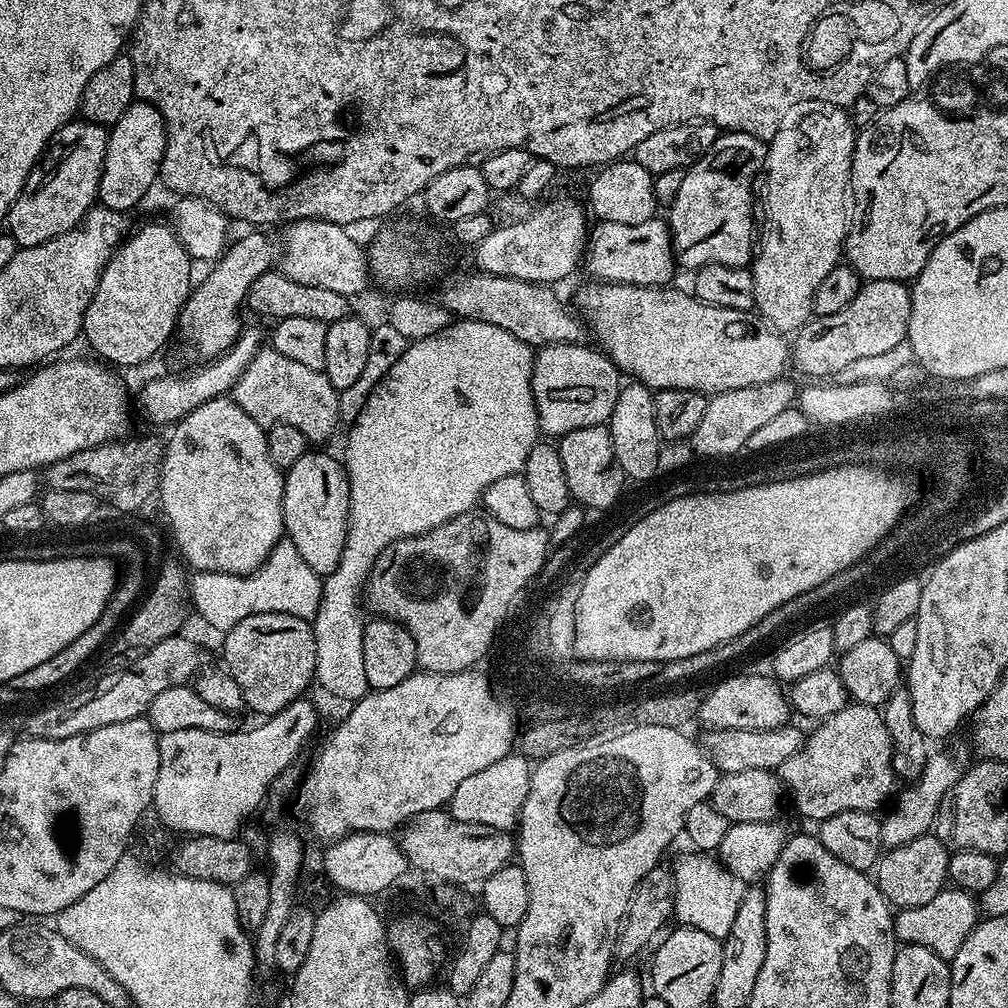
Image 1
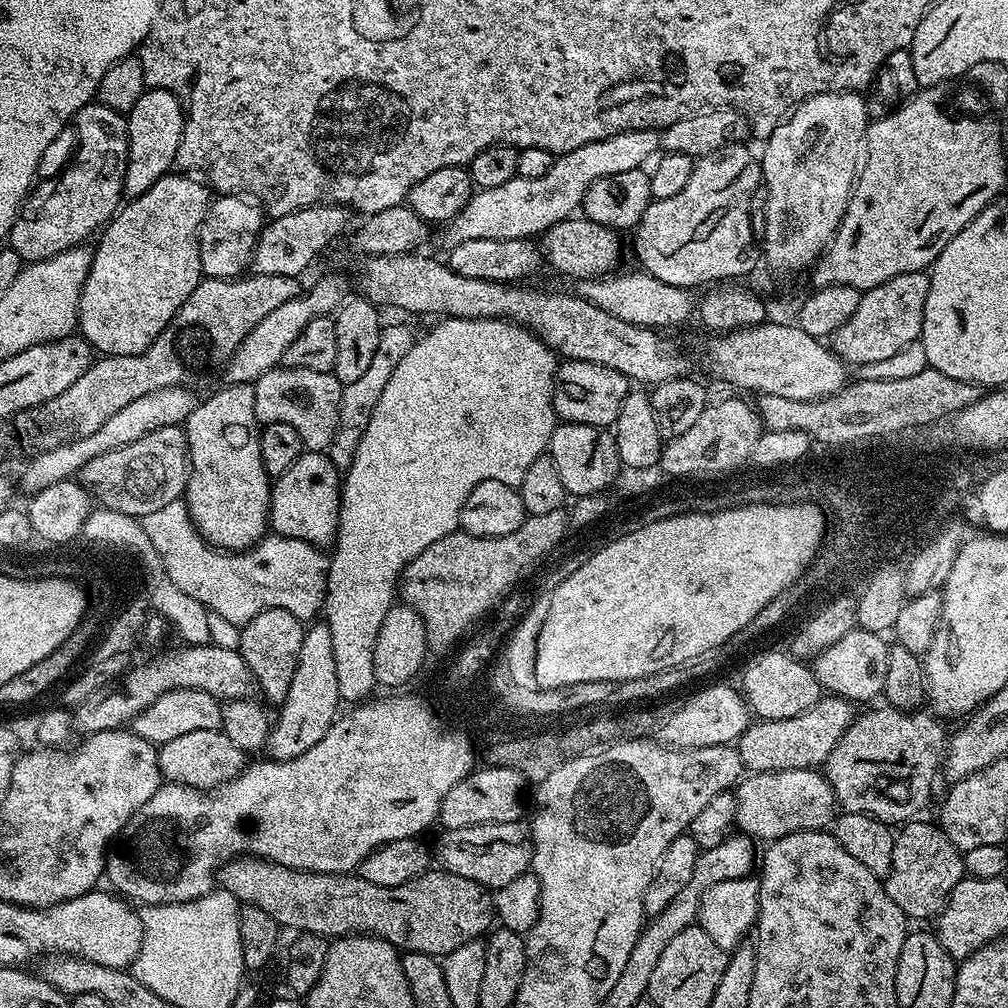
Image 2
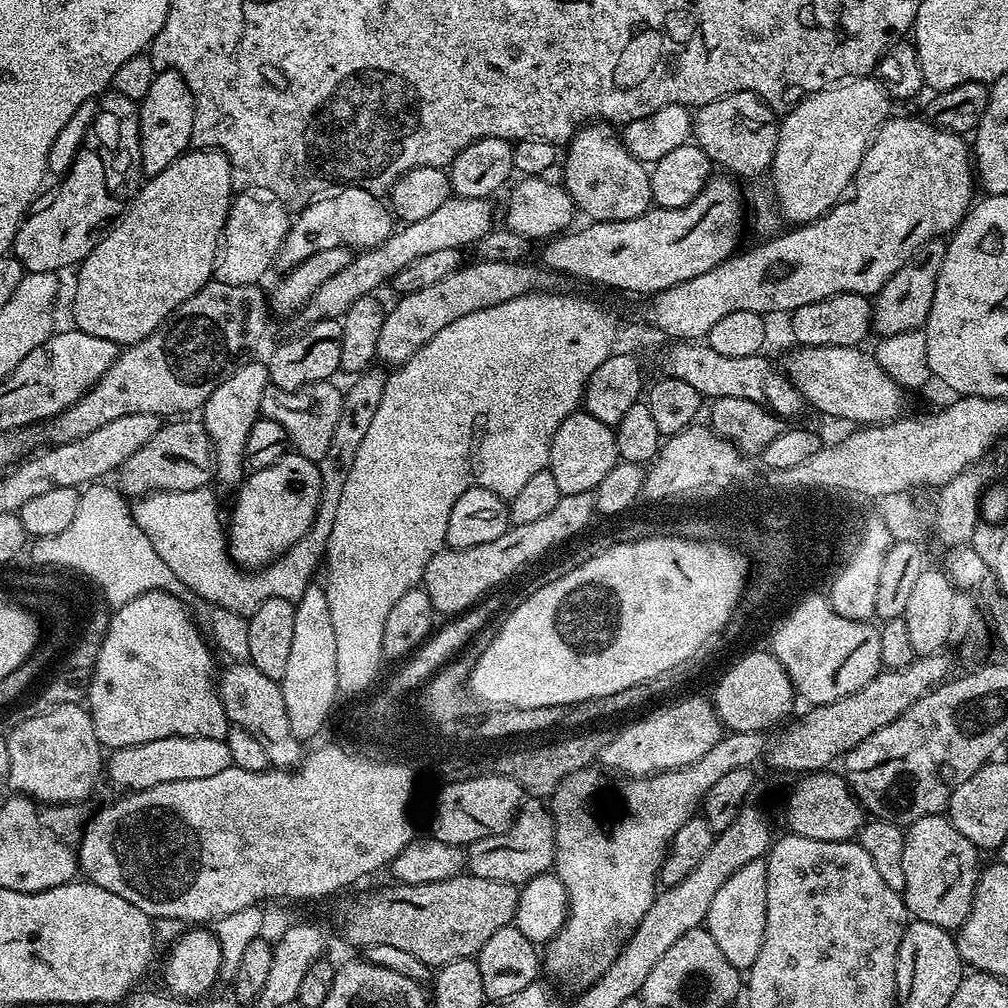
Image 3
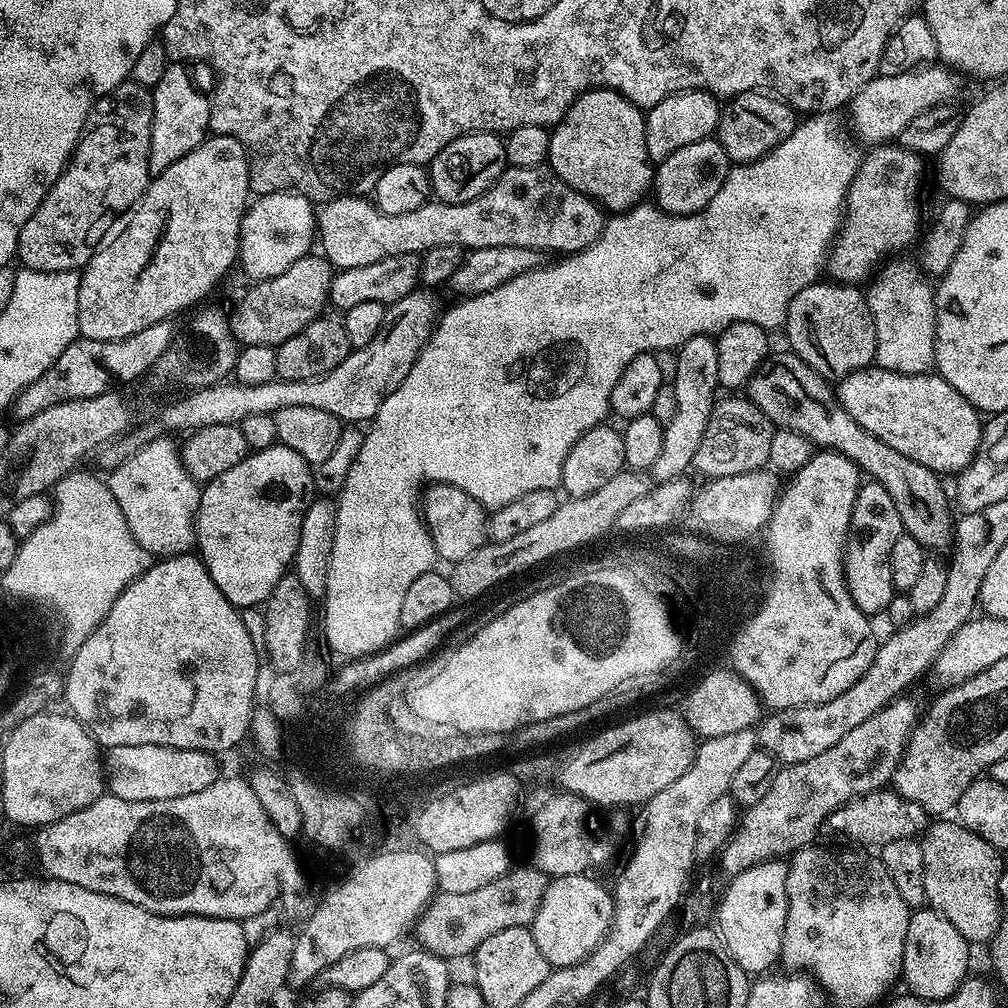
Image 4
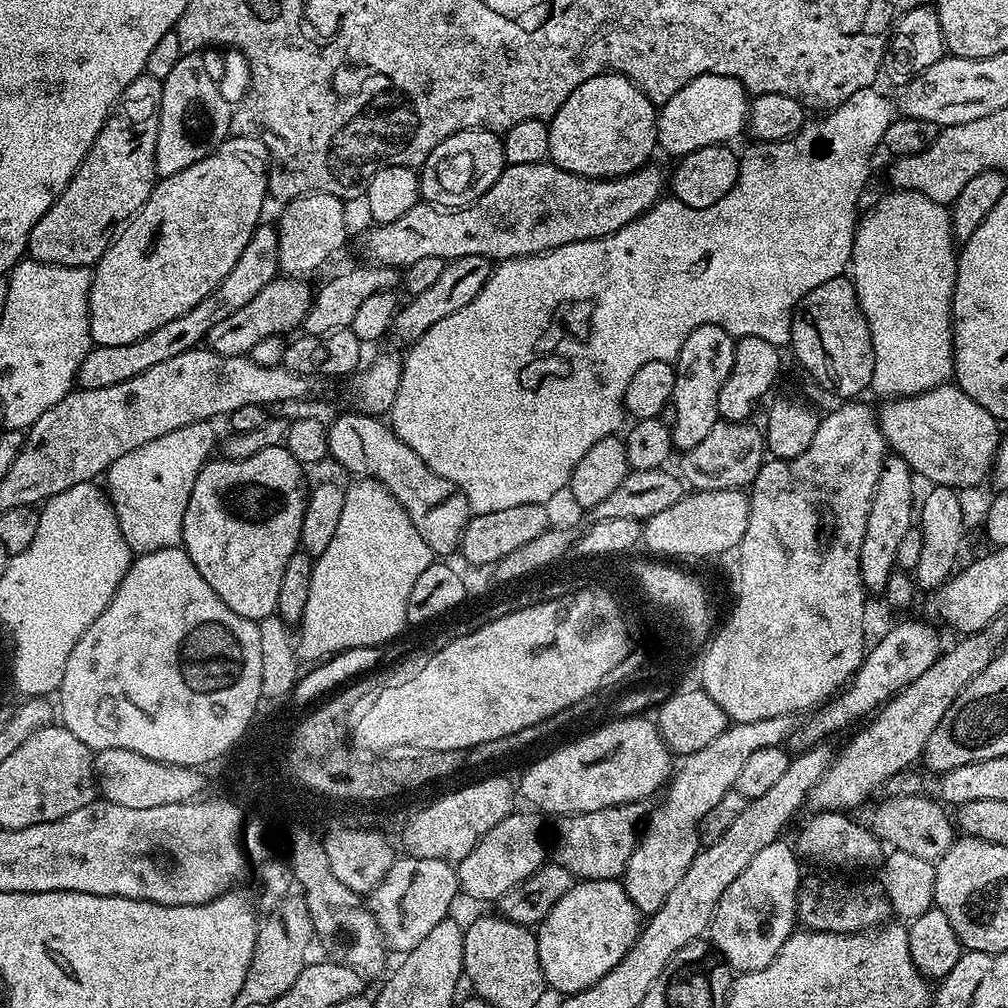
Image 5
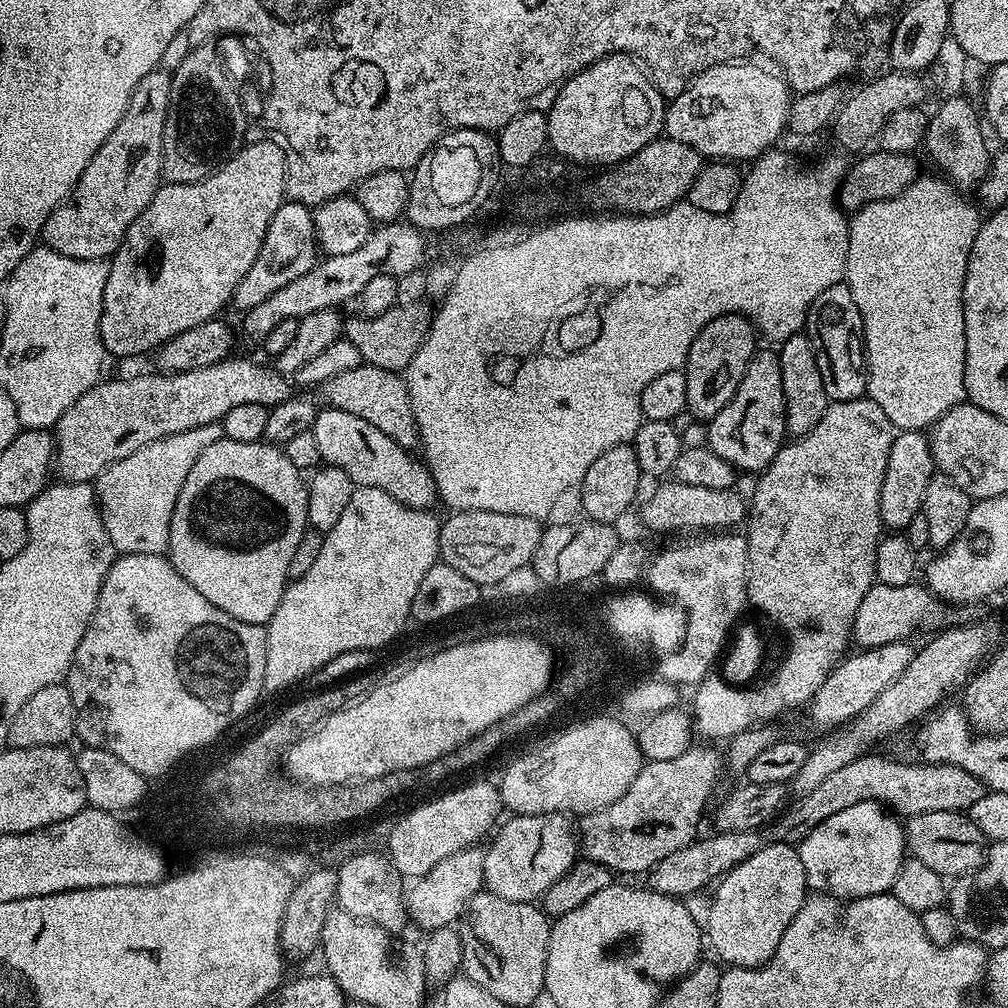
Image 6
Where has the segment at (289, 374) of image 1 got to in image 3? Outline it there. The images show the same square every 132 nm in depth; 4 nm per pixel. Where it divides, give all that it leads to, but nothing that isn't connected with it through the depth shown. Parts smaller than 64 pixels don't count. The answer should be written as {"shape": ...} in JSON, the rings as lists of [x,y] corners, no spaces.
{"shape":[[[323,380],[292,390],[269,386],[262,394],[260,416],[278,422],[278,426],[286,430],[291,447],[295,451],[307,460],[319,462],[330,448],[330,438],[334,438],[334,429],[337,428],[338,417],[342,414],[344,394],[334,385],[332,380]]]}

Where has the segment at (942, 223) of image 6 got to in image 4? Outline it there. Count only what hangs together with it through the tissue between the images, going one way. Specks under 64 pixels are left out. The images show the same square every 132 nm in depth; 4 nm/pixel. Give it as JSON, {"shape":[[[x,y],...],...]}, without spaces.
{"shape":[[[883,272],[871,281],[872,289],[866,292],[876,331],[875,363],[891,372],[915,376],[927,373],[936,359],[936,301],[933,285],[926,284],[925,277],[920,277],[916,272]]]}

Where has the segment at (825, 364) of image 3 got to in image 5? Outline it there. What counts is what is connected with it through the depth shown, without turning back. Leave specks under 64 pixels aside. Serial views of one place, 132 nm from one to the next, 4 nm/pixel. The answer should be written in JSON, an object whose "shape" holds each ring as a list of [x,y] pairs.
{"shape":[[[955,383],[940,384],[917,396],[892,398],[885,404],[878,412],[884,443],[912,467],[917,477],[925,476],[932,486],[941,484],[957,490],[989,479],[1000,445],[1001,425]]]}

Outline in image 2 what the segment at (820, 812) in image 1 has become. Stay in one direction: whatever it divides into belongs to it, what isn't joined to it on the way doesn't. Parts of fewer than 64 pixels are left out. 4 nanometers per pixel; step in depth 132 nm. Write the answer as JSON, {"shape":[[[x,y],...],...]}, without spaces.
{"shape":[[[883,706],[884,708],[876,708],[873,712],[857,715],[853,720],[852,725],[849,726],[842,734],[842,738],[834,746],[834,750],[828,755],[827,760],[822,765],[824,777],[832,784],[832,789],[836,795],[836,803],[844,812],[861,812],[867,816],[874,817],[875,820],[880,820],[889,826],[903,826],[913,818],[919,817],[920,812],[928,804],[928,799],[932,796],[932,783],[935,782],[936,776],[938,780],[938,773],[942,768],[942,761],[946,751],[946,731],[942,725],[941,717],[933,714],[928,710],[901,710],[891,706]]]}

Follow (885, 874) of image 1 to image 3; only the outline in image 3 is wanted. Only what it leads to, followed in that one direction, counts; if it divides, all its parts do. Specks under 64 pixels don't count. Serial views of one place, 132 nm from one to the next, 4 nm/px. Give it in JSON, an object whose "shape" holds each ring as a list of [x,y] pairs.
{"shape":[[[947,815],[923,816],[907,825],[902,846],[904,904],[909,917],[959,930],[972,909],[972,891],[980,879],[981,853],[954,827]]]}

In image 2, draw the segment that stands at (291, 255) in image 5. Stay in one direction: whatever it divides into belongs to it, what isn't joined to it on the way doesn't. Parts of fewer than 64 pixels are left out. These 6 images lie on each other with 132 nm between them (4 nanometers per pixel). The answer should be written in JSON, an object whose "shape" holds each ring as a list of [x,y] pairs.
{"shape":[[[217,195],[209,203],[208,213],[200,224],[203,275],[208,278],[236,278],[247,273],[252,263],[252,252],[256,248],[256,239],[260,237],[265,223],[265,213],[245,197]]]}

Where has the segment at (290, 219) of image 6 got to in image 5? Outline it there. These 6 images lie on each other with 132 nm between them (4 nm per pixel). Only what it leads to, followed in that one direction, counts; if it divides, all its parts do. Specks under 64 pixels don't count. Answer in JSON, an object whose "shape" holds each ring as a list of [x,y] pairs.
{"shape":[[[261,223],[254,230],[250,242],[246,242],[246,250],[242,250],[242,258],[234,262],[234,270],[222,278],[222,282],[209,296],[202,298],[194,310],[186,310],[184,316],[174,318],[174,322],[166,322],[166,326],[158,326],[146,338],[138,342],[130,342],[126,346],[93,346],[82,358],[82,366],[76,371],[76,384],[80,388],[102,390],[106,386],[118,386],[118,382],[126,382],[146,370],[150,366],[158,366],[158,362],[167,362],[176,355],[188,352],[197,347],[218,326],[218,322],[230,318],[246,302],[251,302],[257,294],[277,279],[280,259],[278,258],[278,234],[273,225]]]}

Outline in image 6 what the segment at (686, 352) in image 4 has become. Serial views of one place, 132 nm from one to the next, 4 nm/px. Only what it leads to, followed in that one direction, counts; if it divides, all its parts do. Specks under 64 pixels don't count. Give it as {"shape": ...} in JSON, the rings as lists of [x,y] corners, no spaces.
{"shape":[[[739,314],[719,316],[702,326],[682,369],[686,378],[687,411],[697,421],[714,419],[718,410],[734,398],[734,390],[738,390],[738,382],[742,382],[742,374],[746,374],[746,366],[750,366],[750,358],[758,351],[756,340],[756,327],[748,317]]]}

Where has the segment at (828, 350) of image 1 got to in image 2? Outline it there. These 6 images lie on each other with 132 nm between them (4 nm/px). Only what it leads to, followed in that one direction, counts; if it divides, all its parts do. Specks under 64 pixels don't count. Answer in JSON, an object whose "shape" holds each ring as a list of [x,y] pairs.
{"shape":[[[907,272],[890,282],[867,289],[858,302],[858,310],[850,314],[850,322],[830,337],[830,347],[845,365],[859,366],[870,362],[882,362],[898,354],[906,346],[917,343],[922,330],[922,318],[926,310],[928,272]]]}

